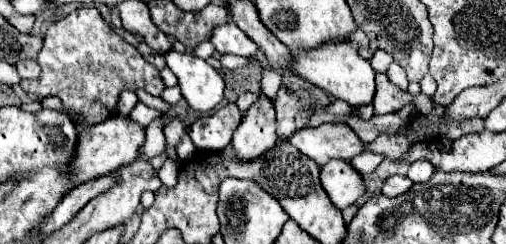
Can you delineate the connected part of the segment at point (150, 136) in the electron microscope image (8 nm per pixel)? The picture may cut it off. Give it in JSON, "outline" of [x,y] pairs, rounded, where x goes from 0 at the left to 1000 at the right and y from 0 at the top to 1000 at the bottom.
{"outline":[[[306,488],[294,520],[287,520],[291,537],[291,561],[287,561],[287,594],[279,602],[279,635],[271,652],[302,652],[310,635],[318,635],[326,619],[326,561],[322,561],[322,537],[318,537],[318,488]]]}

